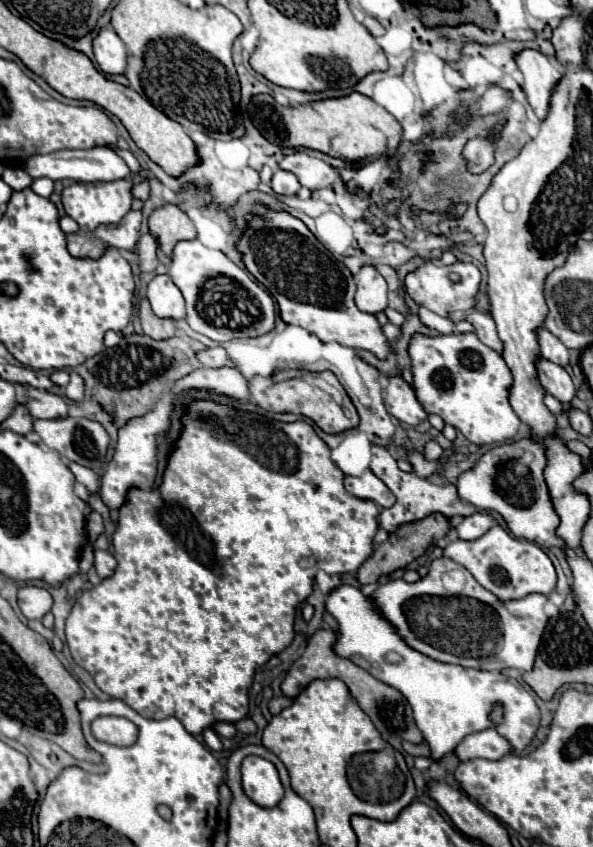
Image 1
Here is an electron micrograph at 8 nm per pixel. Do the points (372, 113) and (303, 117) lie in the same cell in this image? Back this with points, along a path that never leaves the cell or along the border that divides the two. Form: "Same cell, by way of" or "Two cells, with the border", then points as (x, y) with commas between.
Same cell, by way of (315, 119)

